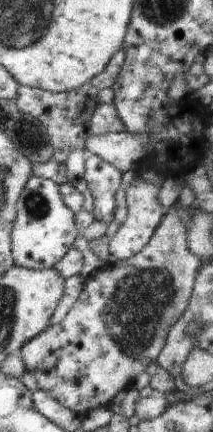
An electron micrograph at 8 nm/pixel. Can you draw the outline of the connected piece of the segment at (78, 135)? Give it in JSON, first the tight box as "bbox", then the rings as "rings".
{"bbox":[17,47,125,212],"rings":[[[121,47],[121,50],[111,57],[109,64],[95,78],[85,82],[77,90],[51,92],[51,90],[43,90],[27,85],[19,85],[19,88],[17,88],[17,108],[21,112],[34,116],[45,125],[53,147],[53,156],[45,164],[35,166],[33,174],[52,180],[57,185],[66,182],[71,183],[83,195],[84,210],[87,212],[93,210],[94,202],[84,178],[84,157],[87,155],[85,140],[89,135],[88,130],[92,112],[99,104],[98,93],[105,88],[111,88],[115,84],[124,60],[125,50]]]}

